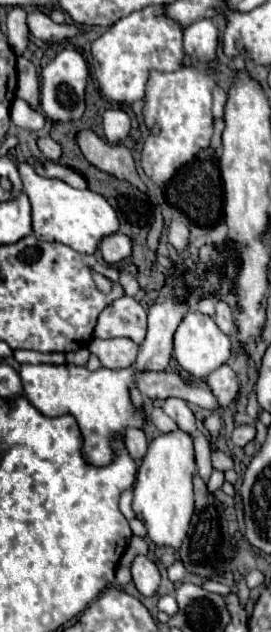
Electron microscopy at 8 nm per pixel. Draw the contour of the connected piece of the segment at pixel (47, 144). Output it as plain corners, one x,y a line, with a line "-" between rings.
38,137
38,139
36,139
36,145
38,145
40,153
42,153
46,159
50,159
50,161
58,161
60,155
62,155
60,145
58,145
56,141
52,141
50,137

